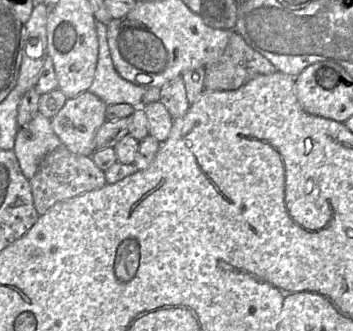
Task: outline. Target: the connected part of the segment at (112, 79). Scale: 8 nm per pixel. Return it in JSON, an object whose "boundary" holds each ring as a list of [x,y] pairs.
{"boundary":[[[96,21],[98,36],[98,62],[94,80],[89,92],[96,95],[107,106],[126,103],[135,109],[142,109],[145,89],[123,79],[116,71],[110,55],[107,40],[107,26]]]}

